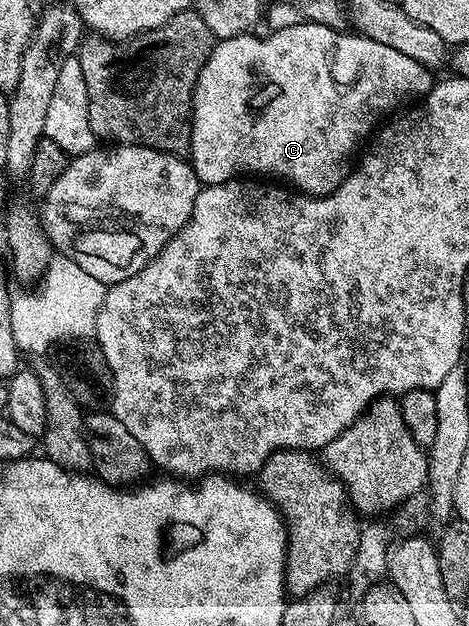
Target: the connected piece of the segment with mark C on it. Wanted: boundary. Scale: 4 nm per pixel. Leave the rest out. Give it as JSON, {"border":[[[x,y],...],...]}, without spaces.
{"border":[[[302,20],[294,26],[273,29],[266,33],[265,37],[255,37],[257,34],[251,31],[238,34],[236,37],[217,40],[213,44],[208,61],[198,75],[196,86],[192,92],[192,147],[190,160],[192,169],[196,172],[196,178],[199,179],[201,186],[224,185],[228,181],[239,178],[241,174],[263,175],[268,179],[279,179],[291,186],[293,190],[309,197],[330,195],[352,172],[354,168],[353,158],[357,156],[356,148],[363,143],[364,136],[368,132],[371,134],[377,128],[376,123],[384,115],[389,116],[392,112],[395,112],[394,109],[402,103],[410,99],[415,98],[414,100],[417,100],[423,97],[432,89],[434,84],[433,72],[426,68],[424,64],[418,63],[416,59],[411,59],[410,55],[395,51],[392,47],[386,46],[386,43],[378,43],[369,37],[362,37],[355,31],[331,29],[330,27],[322,27],[322,23]]]}

